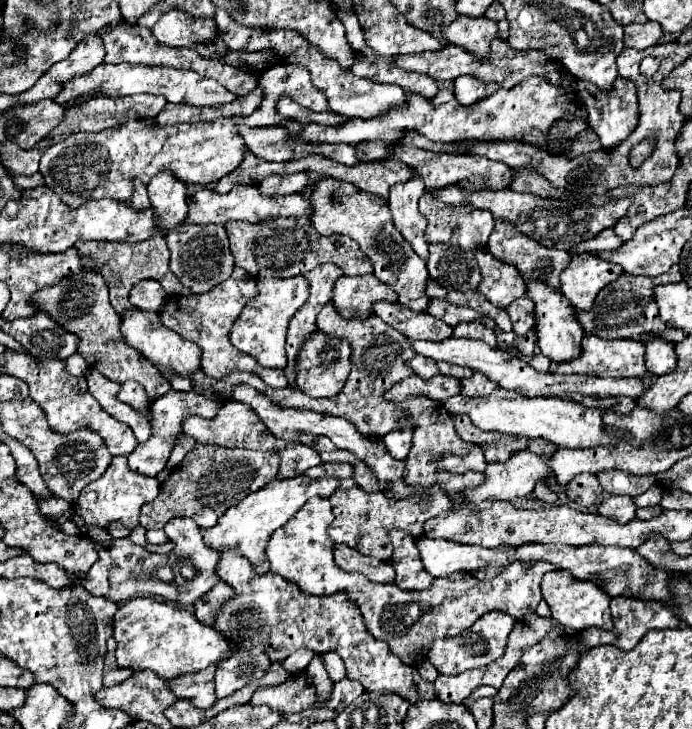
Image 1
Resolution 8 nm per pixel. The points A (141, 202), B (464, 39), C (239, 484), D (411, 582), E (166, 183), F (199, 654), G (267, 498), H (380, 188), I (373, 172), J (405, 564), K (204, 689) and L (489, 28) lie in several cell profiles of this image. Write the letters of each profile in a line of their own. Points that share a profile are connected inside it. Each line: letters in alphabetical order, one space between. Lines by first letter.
A
B L
C
D J
E
F
G
H I
K

